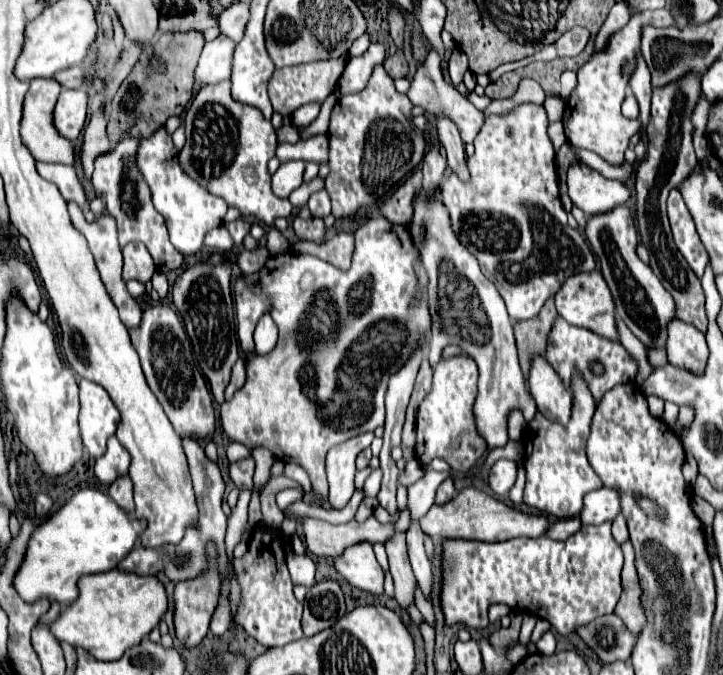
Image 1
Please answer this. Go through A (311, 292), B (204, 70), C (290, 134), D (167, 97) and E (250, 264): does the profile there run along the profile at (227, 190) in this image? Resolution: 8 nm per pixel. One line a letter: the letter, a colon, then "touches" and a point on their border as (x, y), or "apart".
A: touches (279, 255)
B: touches (215, 84)
C: touches (276, 136)
D: touches (187, 106)
E: touches (266, 246)

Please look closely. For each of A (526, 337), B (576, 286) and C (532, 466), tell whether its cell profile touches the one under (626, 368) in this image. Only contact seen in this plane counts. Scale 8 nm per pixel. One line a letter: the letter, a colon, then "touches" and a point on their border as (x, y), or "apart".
A: touches (548, 335)
B: touches (587, 329)
C: touches (586, 382)

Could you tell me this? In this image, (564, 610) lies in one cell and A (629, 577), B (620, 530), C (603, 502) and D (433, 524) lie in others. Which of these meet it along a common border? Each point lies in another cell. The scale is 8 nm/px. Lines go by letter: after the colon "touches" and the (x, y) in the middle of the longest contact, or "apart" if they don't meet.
A: touches (620, 578)
B: touches (612, 535)
C: touches (596, 524)
D: touches (493, 542)

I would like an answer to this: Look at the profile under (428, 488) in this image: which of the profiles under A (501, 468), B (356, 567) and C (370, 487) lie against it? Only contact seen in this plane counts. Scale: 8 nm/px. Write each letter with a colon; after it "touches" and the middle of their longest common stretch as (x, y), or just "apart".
A: apart
B: apart
C: apart

